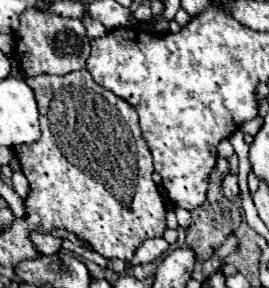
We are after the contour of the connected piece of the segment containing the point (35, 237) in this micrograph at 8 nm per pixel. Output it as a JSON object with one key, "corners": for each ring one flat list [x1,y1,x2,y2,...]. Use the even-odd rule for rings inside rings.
{"corners":[[30,232,30,240,40,254,54,254,60,250,62,244,62,238,54,238,50,234,40,234,40,232]]}

